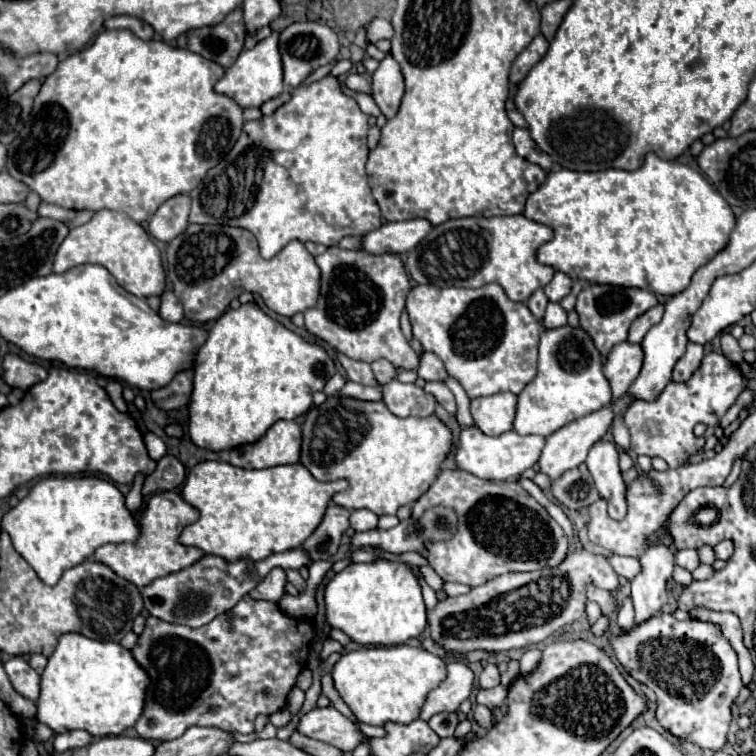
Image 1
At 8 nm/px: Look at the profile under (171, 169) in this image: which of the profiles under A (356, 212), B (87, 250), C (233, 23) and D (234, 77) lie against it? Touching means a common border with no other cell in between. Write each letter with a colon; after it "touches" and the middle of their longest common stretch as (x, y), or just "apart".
A: touches (218, 162)
B: touches (123, 212)
C: touches (200, 55)
D: touches (225, 94)

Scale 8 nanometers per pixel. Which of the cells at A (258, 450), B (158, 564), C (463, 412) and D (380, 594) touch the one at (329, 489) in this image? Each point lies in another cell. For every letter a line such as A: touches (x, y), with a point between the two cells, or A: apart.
A: touches (259, 468)
B: touches (189, 524)
C: apart
D: apart

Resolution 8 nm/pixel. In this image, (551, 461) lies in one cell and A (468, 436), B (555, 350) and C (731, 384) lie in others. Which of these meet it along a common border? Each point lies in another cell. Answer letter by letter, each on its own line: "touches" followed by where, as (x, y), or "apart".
A: touches (541, 451)
B: touches (577, 418)
C: touches (627, 407)

